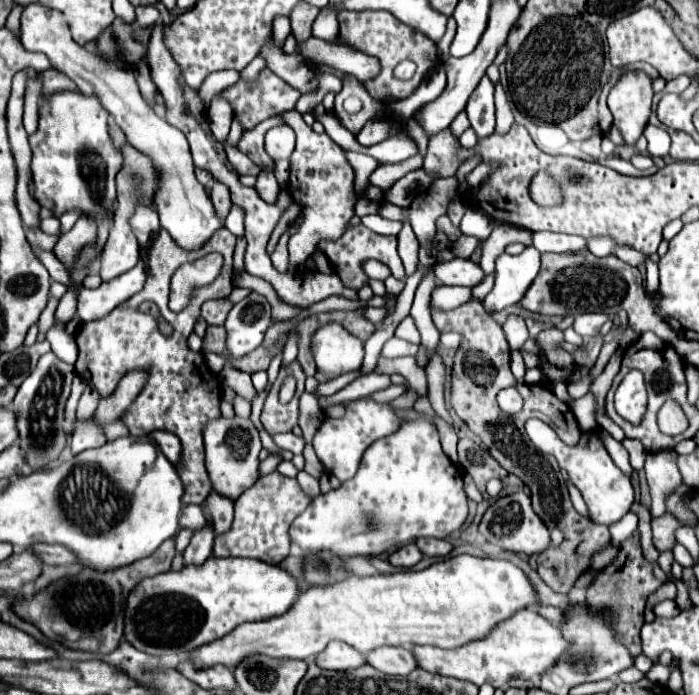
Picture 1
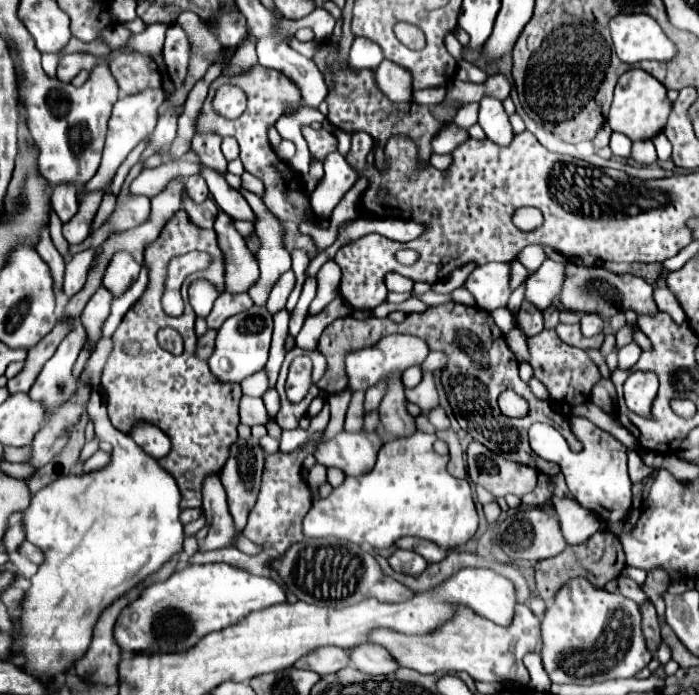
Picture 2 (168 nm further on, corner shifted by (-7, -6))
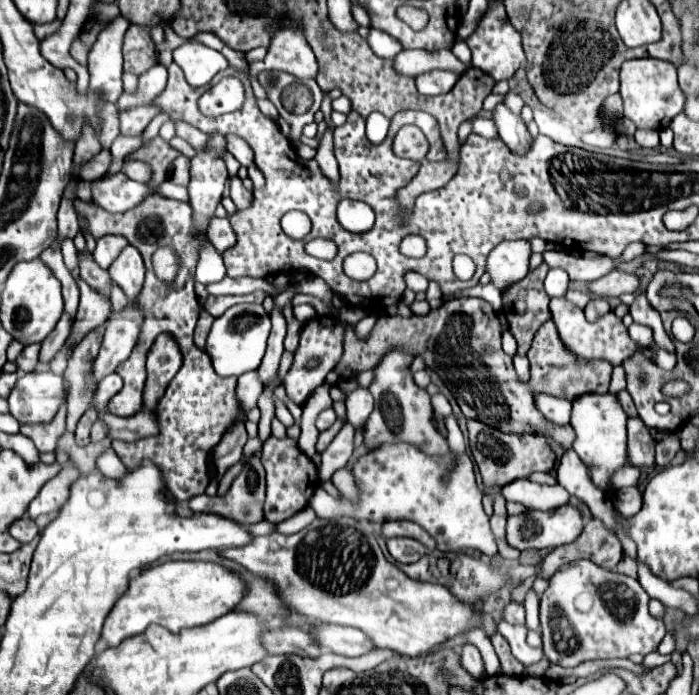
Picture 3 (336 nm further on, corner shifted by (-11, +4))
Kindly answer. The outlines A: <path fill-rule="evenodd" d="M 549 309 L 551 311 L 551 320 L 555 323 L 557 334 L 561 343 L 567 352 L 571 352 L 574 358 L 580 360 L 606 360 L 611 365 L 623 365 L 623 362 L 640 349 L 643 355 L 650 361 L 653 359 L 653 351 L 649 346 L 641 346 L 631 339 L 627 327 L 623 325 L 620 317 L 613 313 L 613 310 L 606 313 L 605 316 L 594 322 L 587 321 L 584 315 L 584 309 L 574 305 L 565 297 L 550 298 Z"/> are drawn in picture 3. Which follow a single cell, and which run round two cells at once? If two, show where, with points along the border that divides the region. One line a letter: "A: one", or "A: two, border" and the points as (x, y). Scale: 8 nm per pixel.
A: one

